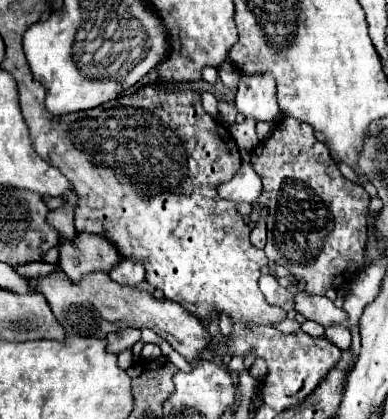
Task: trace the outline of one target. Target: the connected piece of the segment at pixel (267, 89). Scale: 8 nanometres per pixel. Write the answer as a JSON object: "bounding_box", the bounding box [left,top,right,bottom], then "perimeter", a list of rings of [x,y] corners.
{"bounding_box":[235,73,285,122],"perimeter":[[[271,73],[241,75],[235,105],[245,117],[253,117],[257,122],[274,121],[285,117],[277,103],[277,85]]]}

